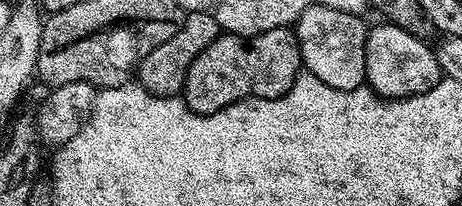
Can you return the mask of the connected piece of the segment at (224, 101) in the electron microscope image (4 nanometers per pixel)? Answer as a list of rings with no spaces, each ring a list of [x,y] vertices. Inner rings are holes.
[[[291,27],[270,29],[264,33],[255,33],[244,37],[237,33],[224,32],[197,59],[193,59],[193,67],[189,67],[189,75],[185,75],[182,98],[194,113],[216,113],[238,101],[247,101],[250,97],[280,97],[293,87],[303,69],[301,47],[295,38],[295,30]]]

